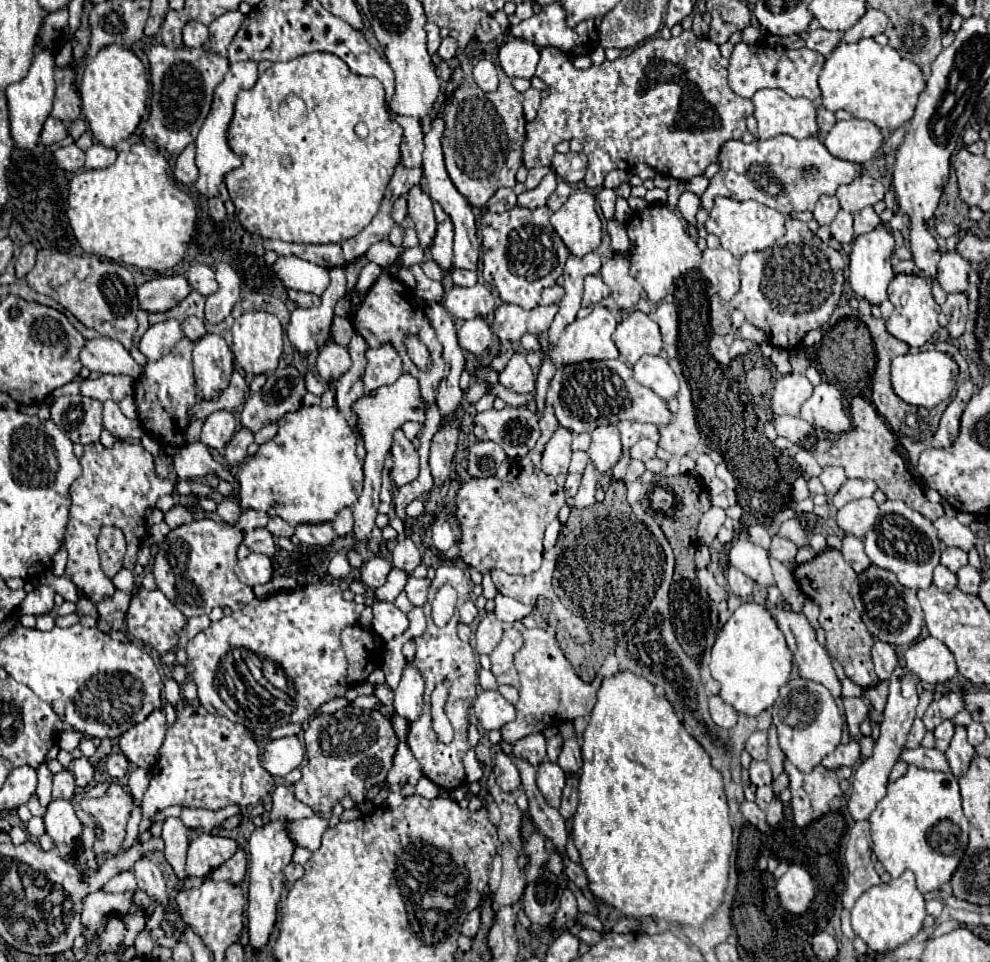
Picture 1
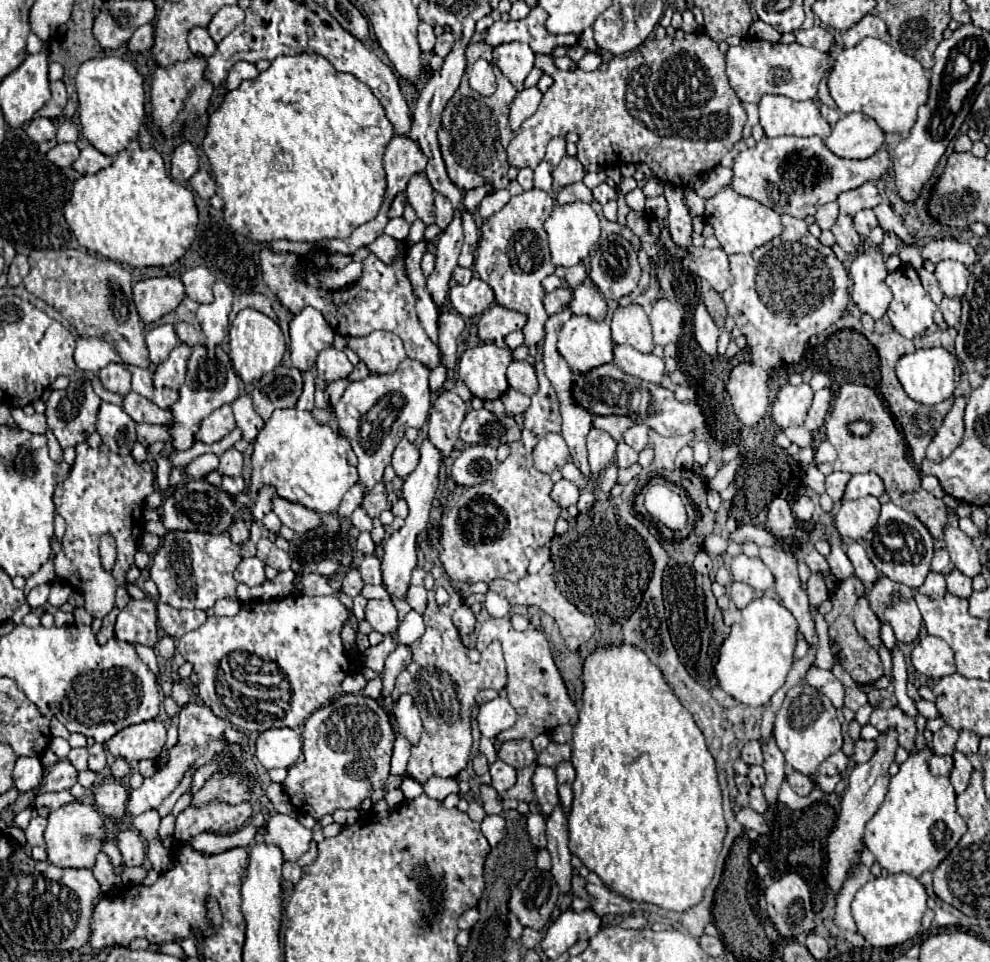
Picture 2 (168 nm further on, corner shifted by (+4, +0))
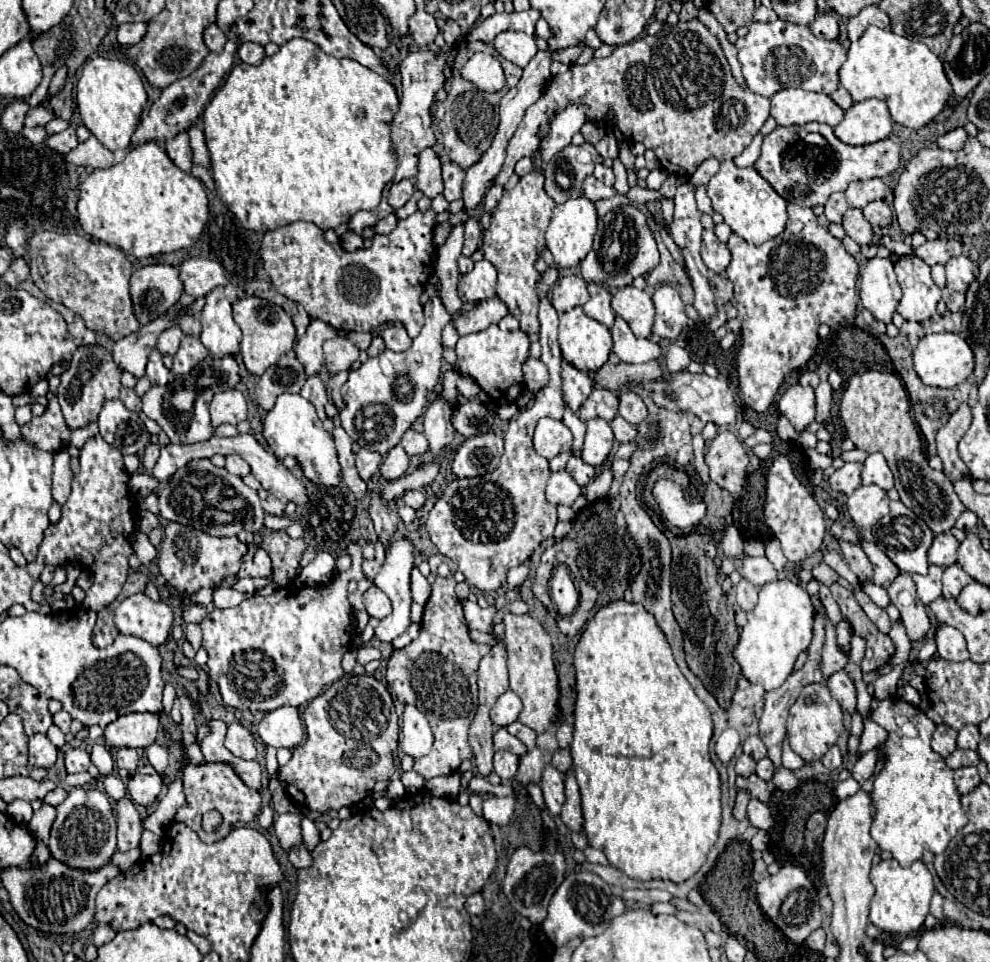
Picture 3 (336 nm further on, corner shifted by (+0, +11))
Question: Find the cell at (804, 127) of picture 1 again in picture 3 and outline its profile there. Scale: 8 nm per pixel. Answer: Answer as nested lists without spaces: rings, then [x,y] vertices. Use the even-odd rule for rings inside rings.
[[[782,89],[770,97],[772,117],[778,125],[806,125],[810,121],[836,127],[844,111],[824,93],[810,93],[804,89]]]

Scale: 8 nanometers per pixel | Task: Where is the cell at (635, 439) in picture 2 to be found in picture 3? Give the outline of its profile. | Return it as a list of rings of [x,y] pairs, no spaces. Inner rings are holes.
[[[624,391],[620,393],[618,397],[620,401],[620,407],[618,407],[618,413],[632,425],[638,425],[640,421],[644,421],[646,417],[646,405],[642,401],[642,397],[634,391]]]

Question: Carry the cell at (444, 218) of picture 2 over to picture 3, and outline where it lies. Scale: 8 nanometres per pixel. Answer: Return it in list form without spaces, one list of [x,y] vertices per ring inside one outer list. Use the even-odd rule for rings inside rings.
[[[442,157],[442,175],[444,175],[444,197],[448,201],[456,201],[462,197],[462,183],[464,183],[464,169],[450,159]]]

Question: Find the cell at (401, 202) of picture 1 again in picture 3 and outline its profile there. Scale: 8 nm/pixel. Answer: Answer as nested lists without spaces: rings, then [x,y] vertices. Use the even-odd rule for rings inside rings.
[[[404,179],[404,181],[400,181],[400,183],[392,183],[390,193],[388,193],[388,203],[390,203],[390,207],[392,207],[394,211],[400,209],[400,207],[412,197],[412,191],[414,191],[414,187],[412,187],[412,181],[410,181],[410,179]]]

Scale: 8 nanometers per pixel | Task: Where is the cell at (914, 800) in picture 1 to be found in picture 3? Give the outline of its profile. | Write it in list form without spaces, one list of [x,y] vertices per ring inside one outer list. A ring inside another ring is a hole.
[[[900,697],[880,701],[872,711],[872,721],[884,727],[888,737],[880,745],[884,767],[874,777],[874,789],[870,795],[876,809],[870,833],[882,851],[890,851],[900,865],[908,867],[922,859],[924,847],[934,855],[942,853],[950,839],[968,823],[968,817],[960,805],[960,793],[952,779],[954,771],[930,747],[936,729],[934,721]]]

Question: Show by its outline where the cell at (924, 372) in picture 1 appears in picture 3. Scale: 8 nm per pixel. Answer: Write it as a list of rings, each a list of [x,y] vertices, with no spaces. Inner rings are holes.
[[[934,333],[920,339],[914,353],[914,369],[918,377],[932,387],[956,387],[974,371],[974,353],[970,345],[956,333]]]

